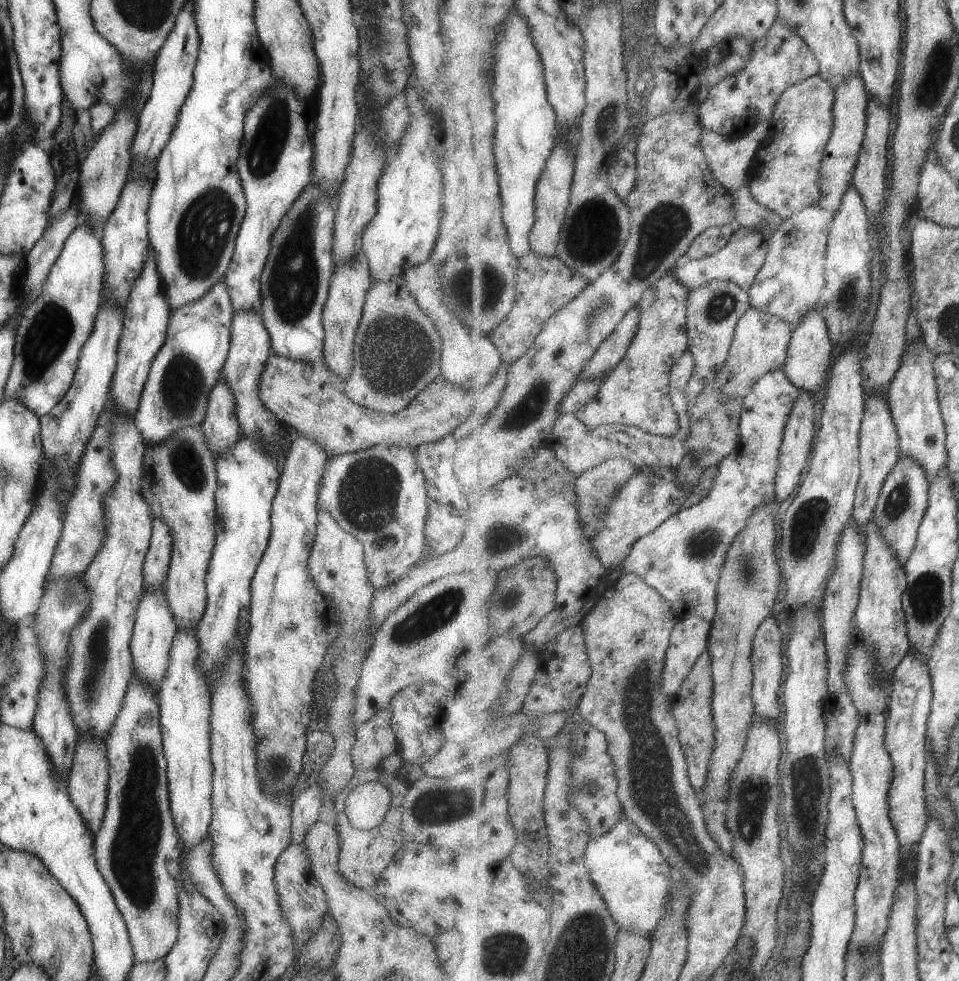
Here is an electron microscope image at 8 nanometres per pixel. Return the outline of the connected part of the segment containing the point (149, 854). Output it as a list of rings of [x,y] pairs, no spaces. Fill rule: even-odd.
[[[133,669],[119,704],[119,712],[113,718],[104,740],[109,770],[106,806],[101,826],[94,835],[95,865],[125,922],[133,960],[143,963],[164,958],[175,943],[179,910],[177,896],[184,879],[181,842],[170,810],[167,762],[163,755],[159,718],[156,686],[141,680]]]

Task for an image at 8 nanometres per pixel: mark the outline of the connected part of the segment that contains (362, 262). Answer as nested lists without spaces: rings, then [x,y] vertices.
[[[363,252],[347,256],[339,264],[333,264],[328,285],[327,299],[322,307],[323,350],[321,359],[336,378],[345,378],[351,372],[351,346],[357,320],[361,317],[365,292],[371,286],[367,258]]]

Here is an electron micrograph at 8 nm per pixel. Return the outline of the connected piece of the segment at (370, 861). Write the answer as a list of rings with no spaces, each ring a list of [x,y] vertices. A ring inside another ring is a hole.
[[[371,768],[371,770],[355,769],[353,776],[345,782],[345,786],[333,796],[332,804],[336,813],[334,826],[339,836],[339,853],[335,872],[337,872],[337,876],[341,876],[345,882],[353,884],[353,886],[359,888],[359,890],[372,891],[378,882],[379,874],[389,865],[389,860],[391,860],[393,854],[404,844],[401,830],[399,830],[401,802],[404,796],[403,782],[405,782],[405,778],[402,777],[400,773],[396,775],[385,774],[385,772],[380,773],[377,768]],[[378,780],[381,781],[390,793],[390,806],[386,816],[377,827],[371,829],[352,828],[344,812],[346,797],[357,784]]]

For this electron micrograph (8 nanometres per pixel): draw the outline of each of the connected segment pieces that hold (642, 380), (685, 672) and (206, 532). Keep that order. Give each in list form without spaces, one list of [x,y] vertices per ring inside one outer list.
[[[673,271],[649,288],[641,303],[638,335],[635,336],[622,363],[607,377],[599,394],[577,412],[589,428],[613,424],[635,426],[653,435],[675,436],[679,431],[677,412],[669,396],[669,376],[679,358],[688,352],[687,308],[690,292]]]
[[[701,616],[678,618],[667,652],[663,692],[675,698],[699,658],[710,648],[712,622]]]
[[[187,424],[183,428],[175,428],[167,440],[159,444],[145,445],[143,459],[141,460],[142,476],[139,494],[143,502],[149,506],[151,516],[161,520],[171,536],[171,557],[167,566],[166,578],[163,580],[163,588],[167,606],[173,614],[176,628],[187,628],[199,623],[199,618],[205,609],[205,586],[204,575],[208,566],[211,550],[214,546],[214,520],[215,504],[214,493],[216,484],[216,457],[213,452],[209,452],[205,443],[205,436],[199,424]]]

